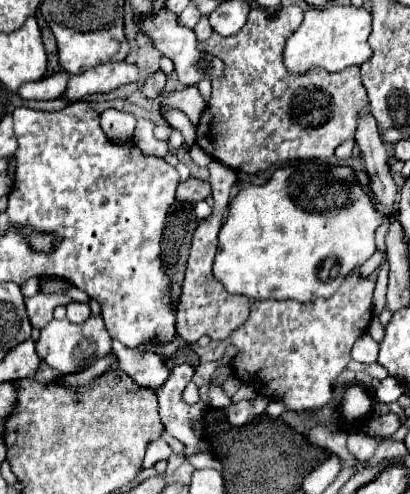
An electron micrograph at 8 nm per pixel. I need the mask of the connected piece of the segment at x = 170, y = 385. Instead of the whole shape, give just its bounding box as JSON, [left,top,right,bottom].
[157,364,205,456]

